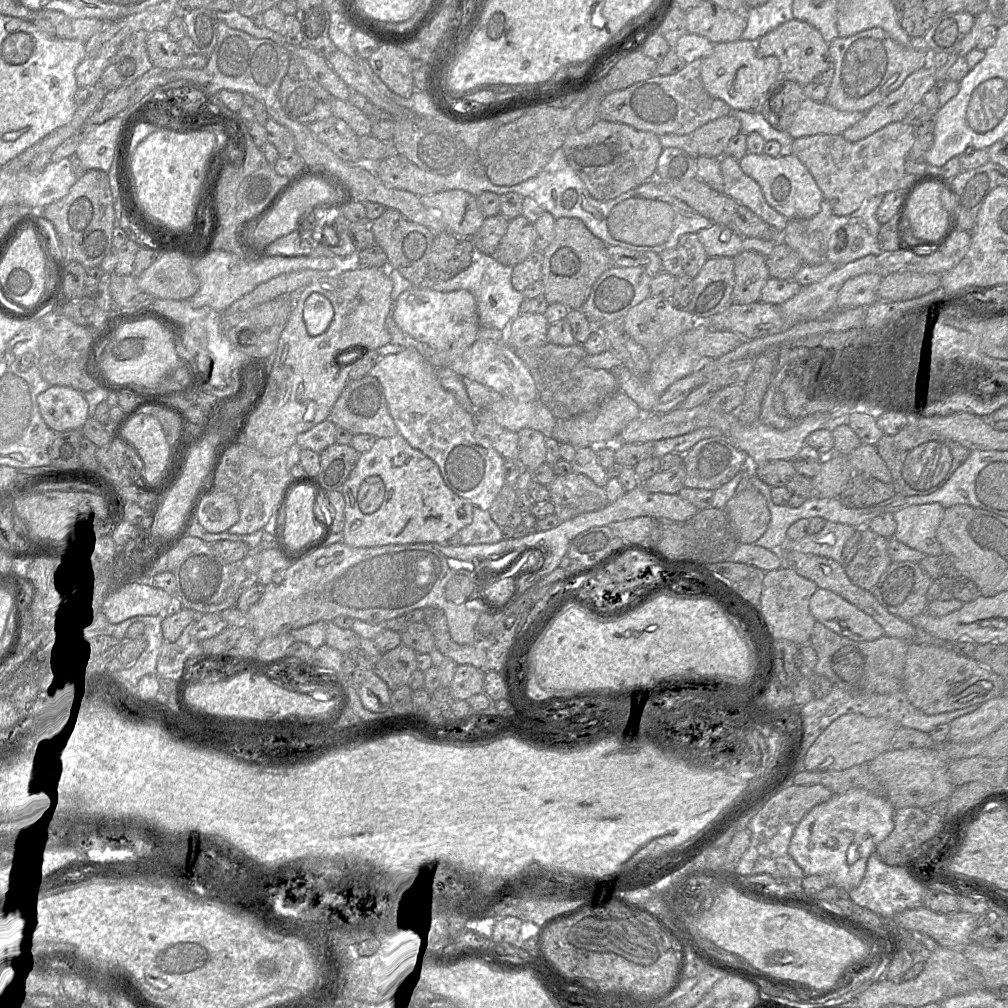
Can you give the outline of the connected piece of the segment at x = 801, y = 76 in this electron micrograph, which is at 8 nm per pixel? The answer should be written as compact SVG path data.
M795 18L779 25L755 42L759 57L775 56L779 61L780 77L804 86L828 69L830 54L828 43L810 24Z

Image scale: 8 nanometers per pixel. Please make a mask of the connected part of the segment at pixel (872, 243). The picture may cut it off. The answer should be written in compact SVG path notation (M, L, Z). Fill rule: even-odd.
M880 194L870 198L855 212L846 216L832 214L827 221L827 242L829 251L827 261L833 265L840 266L852 261L861 259L867 255L880 254L882 250L879 245L878 234L881 224L876 217L877 209L885 194ZM847 236L846 246L843 249L837 248L838 240Z

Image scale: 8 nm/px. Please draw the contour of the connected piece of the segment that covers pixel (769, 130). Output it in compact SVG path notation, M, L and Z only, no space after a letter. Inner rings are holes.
M732 110L731 115L740 121L741 133L758 133L766 142L777 141L783 151L790 148L793 139L789 133L771 126L760 112Z

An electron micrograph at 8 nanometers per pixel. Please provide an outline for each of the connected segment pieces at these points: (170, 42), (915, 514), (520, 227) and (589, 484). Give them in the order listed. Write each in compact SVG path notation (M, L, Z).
M165 29L149 32L146 39L149 58L155 69L178 69L186 56L179 41L174 40Z
M939 503L913 504L898 510L893 514L897 525L893 537L925 556L942 555L936 532L944 510Z
M522 215L510 220L494 256L503 265L511 266L523 261L535 248L534 224Z
M581 473L555 476L547 487L549 500L554 505L554 514L561 521L597 511L609 504L604 488Z

